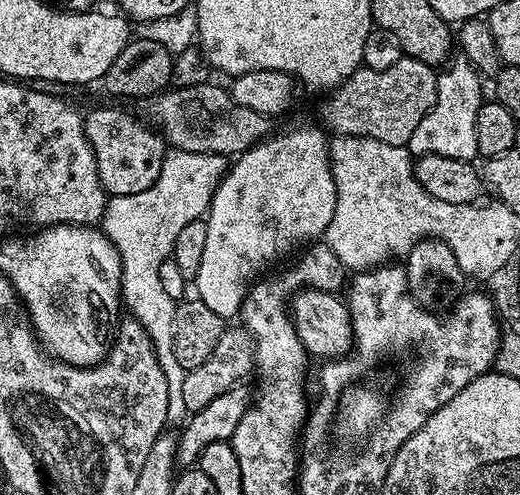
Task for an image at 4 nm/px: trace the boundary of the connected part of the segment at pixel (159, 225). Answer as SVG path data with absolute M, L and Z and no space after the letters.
M166 150L163 169L159 169L155 185L151 185L151 189L143 189L143 193L112 196L105 204L105 216L99 224L121 258L124 306L125 303L129 306L128 314L149 334L159 365L167 377L167 417L173 425L184 424L187 419L183 405L183 377L186 372L175 358L171 341L171 325L175 321L177 303L163 289L159 265L172 256L175 237L179 237L179 232L208 212L212 197L230 164L226 156L215 153Z

